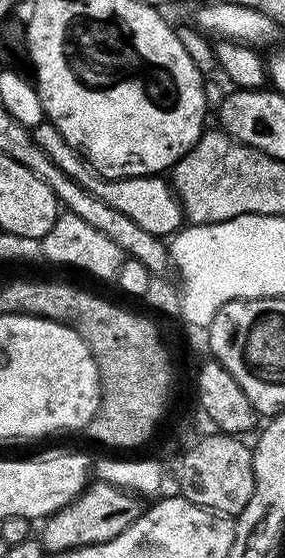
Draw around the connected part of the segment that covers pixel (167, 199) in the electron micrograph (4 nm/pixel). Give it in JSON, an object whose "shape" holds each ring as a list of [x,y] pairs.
{"shape":[[[49,121],[37,124],[33,128],[33,134],[37,145],[45,149],[53,165],[57,165],[69,177],[73,177],[77,185],[81,185],[101,201],[113,205],[113,209],[118,209],[120,213],[125,213],[125,217],[137,221],[141,229],[160,237],[171,237],[184,226],[183,207],[179,204],[174,186],[166,178],[159,175],[133,175],[130,179],[107,179],[98,175],[90,163],[74,147],[67,144],[65,137],[61,137],[61,133]]]}

